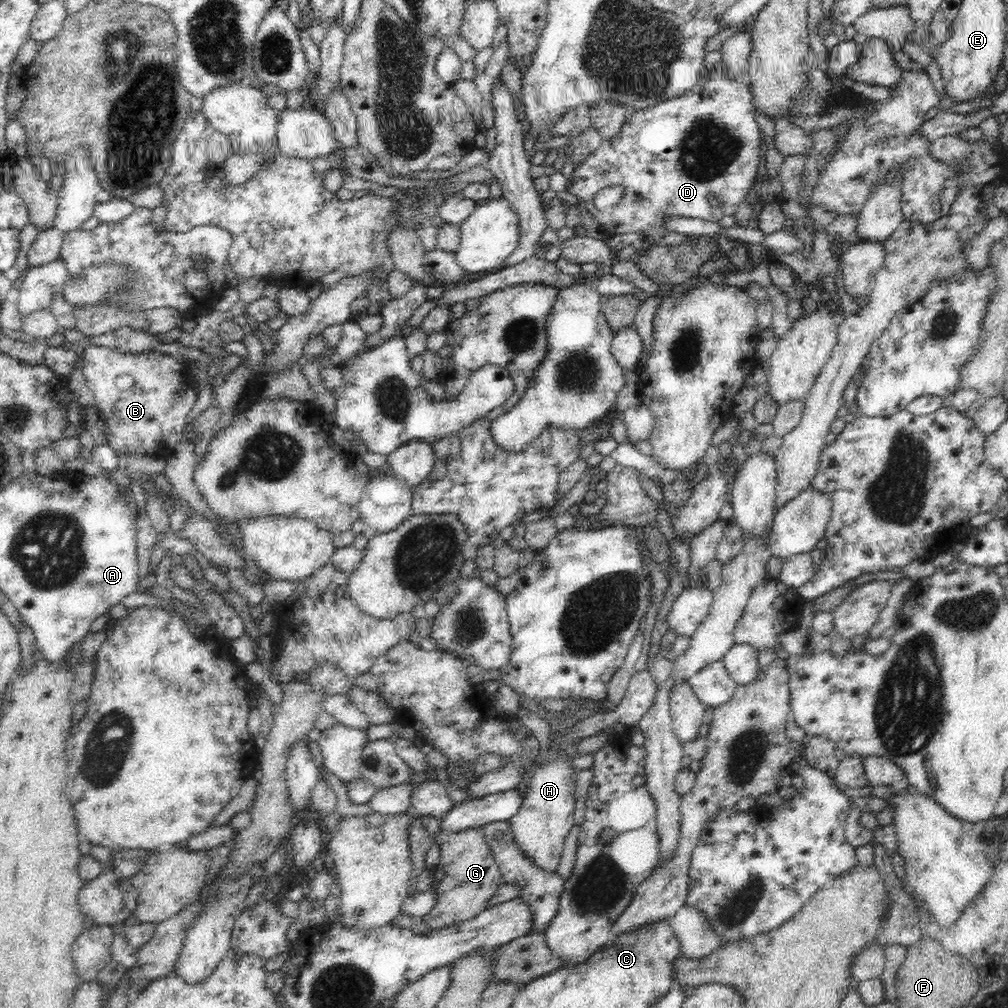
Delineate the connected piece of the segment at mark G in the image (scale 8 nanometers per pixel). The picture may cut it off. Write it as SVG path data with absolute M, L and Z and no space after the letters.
M478 827L461 831L439 829L432 837L440 847L439 863L432 871L434 878L431 889L434 890L435 905L423 916L423 920L428 930L440 930L450 928L486 910L490 898L496 895L505 883L500 867L494 860L494 853L486 843L483 829Z

